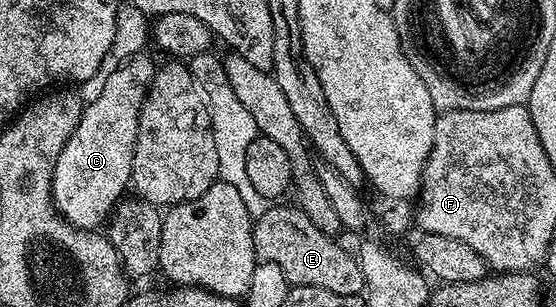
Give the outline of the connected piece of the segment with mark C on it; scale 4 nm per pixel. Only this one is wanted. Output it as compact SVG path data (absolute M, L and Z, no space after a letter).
M139 53L115 67L118 68L106 75L100 97L83 106L80 121L54 166L54 207L74 227L101 228L101 223L103 226L109 220L131 186L138 122L150 83L154 80L156 63L146 53Z

